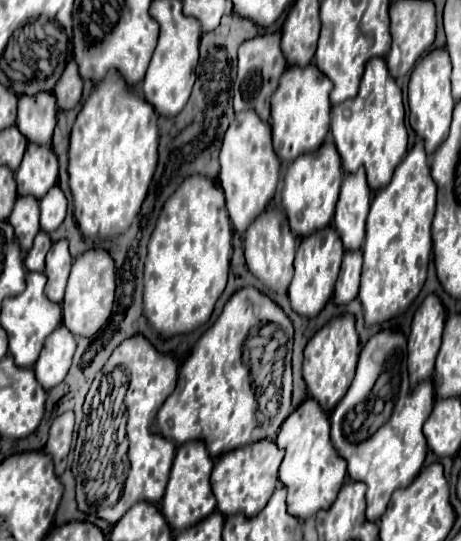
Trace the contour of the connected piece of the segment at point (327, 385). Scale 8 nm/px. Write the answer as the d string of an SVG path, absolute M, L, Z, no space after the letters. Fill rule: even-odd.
M339 315L333 317L329 323L325 323L307 343L303 351L303 379L307 383L307 389L311 397L323 407L323 411L333 411L333 407L341 401L341 397L347 393L357 359L359 359L359 337L355 331L355 317L353 315Z

